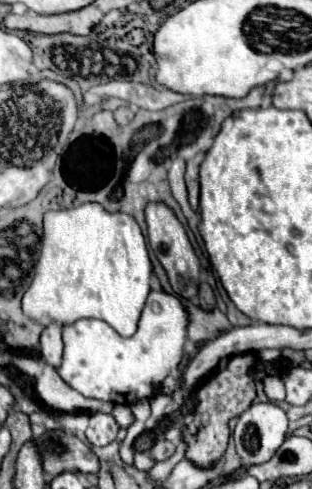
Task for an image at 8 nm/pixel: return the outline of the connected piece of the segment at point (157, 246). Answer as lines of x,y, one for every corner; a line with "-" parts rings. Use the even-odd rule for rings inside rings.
147,203
145,207
145,219
147,219
147,235
149,235
149,245
155,251
157,259
161,261
161,265
165,267
171,287
175,291
175,295
179,297
195,297
197,295
197,287
199,287
199,259
191,247
191,241
185,233
185,227
181,225
181,221
177,219
177,215
173,213
171,207
167,207
165,203

